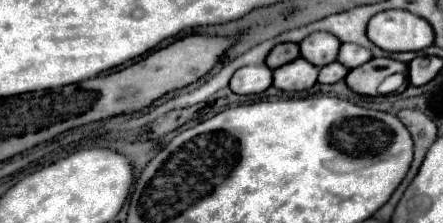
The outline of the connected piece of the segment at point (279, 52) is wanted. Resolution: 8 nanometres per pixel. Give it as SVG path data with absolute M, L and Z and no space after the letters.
M279 43L269 51L265 63L269 69L277 69L277 67L281 67L281 65L285 65L297 57L299 57L299 45L297 43Z

